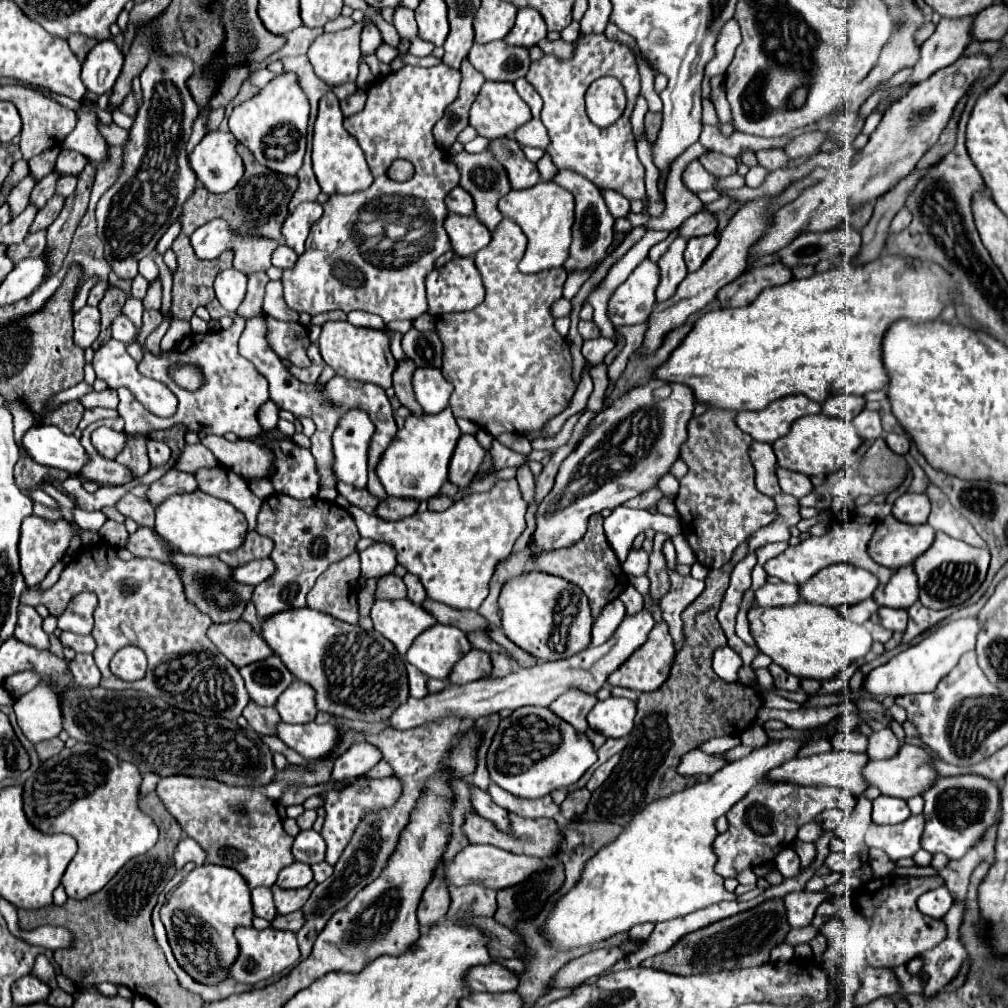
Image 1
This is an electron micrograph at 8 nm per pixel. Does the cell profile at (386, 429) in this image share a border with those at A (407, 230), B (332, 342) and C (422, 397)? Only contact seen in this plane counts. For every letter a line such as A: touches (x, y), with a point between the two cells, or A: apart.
A: apart
B: touches (361, 381)
C: apart

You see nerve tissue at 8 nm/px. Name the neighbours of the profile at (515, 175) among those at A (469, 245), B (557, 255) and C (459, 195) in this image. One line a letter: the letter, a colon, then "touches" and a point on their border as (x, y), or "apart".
A: apart
B: touches (527, 187)
C: apart

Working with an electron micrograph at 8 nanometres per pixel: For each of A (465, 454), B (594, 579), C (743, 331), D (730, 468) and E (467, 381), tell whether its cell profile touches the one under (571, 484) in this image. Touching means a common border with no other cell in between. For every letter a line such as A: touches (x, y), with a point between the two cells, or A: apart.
A: apart
B: touches (571, 543)
C: touches (688, 387)
D: touches (686, 438)
E: apart

